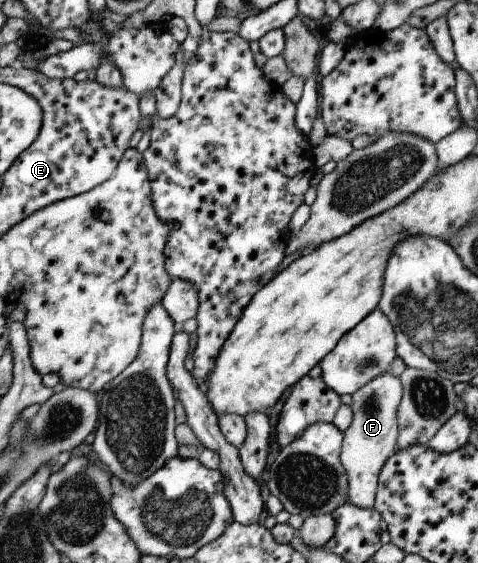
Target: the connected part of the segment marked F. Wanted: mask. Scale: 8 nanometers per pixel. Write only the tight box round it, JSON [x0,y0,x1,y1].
[341,373,402,509]

